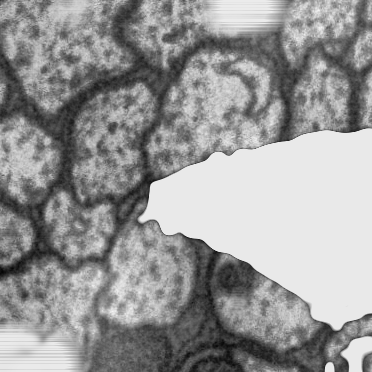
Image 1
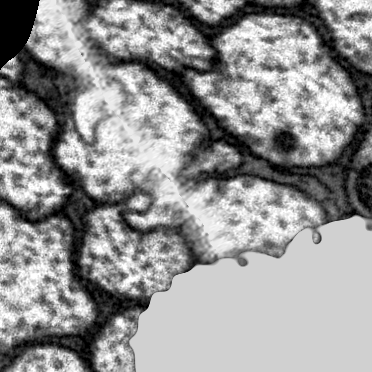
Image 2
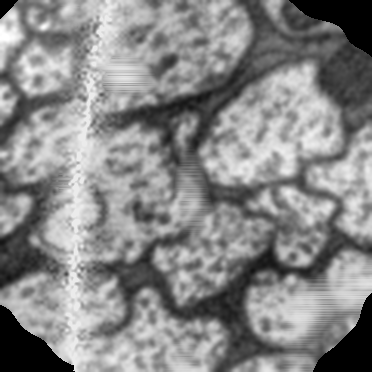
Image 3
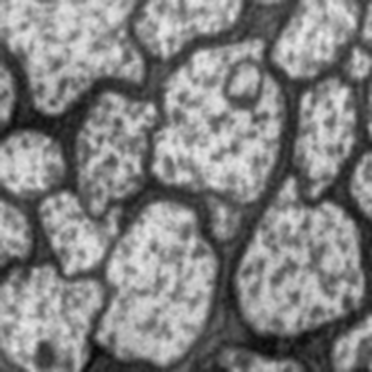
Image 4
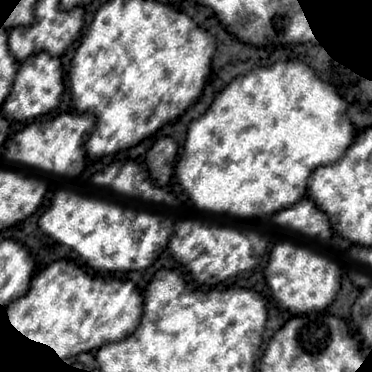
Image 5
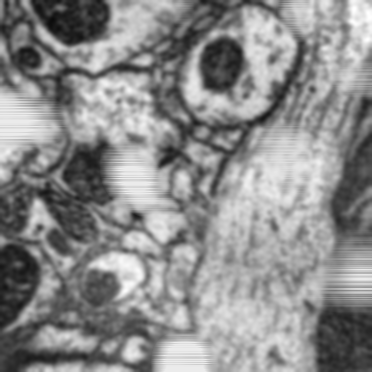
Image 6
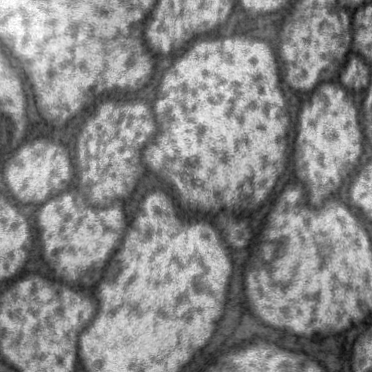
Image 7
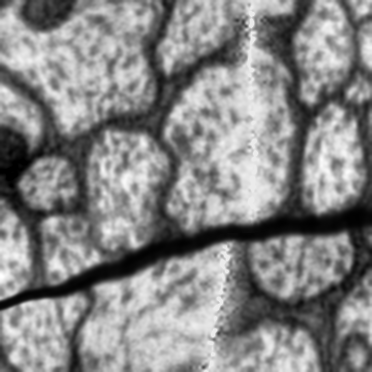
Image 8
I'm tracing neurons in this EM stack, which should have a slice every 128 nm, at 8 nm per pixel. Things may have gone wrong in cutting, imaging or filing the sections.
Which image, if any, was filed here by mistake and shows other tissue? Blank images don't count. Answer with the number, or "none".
6

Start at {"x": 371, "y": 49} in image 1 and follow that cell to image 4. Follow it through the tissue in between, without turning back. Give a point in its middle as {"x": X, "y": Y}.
{"x": 360, "y": 64}

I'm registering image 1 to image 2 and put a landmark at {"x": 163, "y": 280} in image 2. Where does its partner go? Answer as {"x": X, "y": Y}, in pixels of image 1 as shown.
{"x": 97, "y": 176}

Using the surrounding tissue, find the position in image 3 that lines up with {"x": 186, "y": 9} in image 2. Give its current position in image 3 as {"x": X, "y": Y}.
{"x": 44, "y": 100}

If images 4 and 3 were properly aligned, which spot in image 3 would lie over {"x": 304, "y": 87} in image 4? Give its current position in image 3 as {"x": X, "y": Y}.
{"x": 31, "y": 182}

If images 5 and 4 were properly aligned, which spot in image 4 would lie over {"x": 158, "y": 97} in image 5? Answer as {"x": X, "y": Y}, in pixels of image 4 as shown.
{"x": 271, "y": 262}

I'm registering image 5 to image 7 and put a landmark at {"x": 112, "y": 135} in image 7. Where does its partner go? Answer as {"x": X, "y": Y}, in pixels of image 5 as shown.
{"x": 219, "y": 242}

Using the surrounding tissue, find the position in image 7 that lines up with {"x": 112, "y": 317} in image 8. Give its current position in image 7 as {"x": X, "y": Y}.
{"x": 118, "y": 334}

